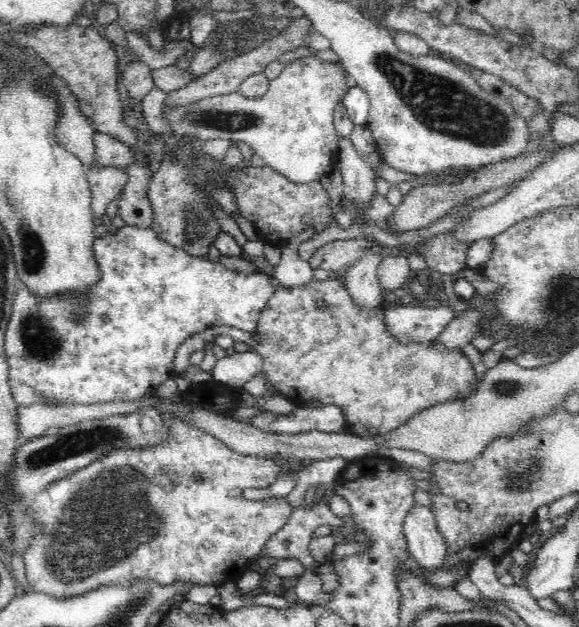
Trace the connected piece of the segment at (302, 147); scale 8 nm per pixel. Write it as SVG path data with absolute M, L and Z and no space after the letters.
M311 56L296 59L285 65L278 77L269 83L269 89L263 97L251 99L233 92L215 97L205 97L201 101L183 105L183 107L161 107L163 118L169 120L171 132L166 139L174 140L181 137L194 137L194 139L207 142L211 139L244 141L254 149L266 165L269 165L281 175L284 175L293 183L313 183L319 181L330 173L336 165L337 142L339 135L333 124L333 111L350 87L343 75L340 64L323 62L321 59Z

